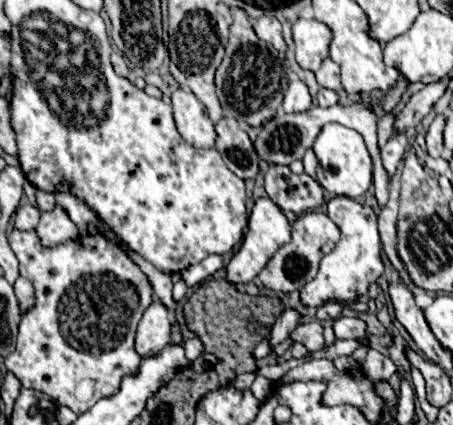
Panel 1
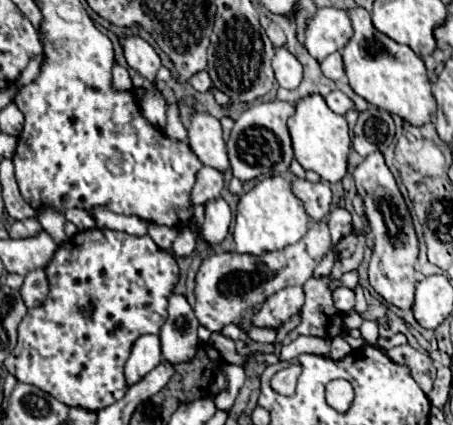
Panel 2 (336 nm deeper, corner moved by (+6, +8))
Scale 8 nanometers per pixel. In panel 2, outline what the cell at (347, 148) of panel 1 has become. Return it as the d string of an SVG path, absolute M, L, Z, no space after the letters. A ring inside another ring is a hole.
M314 94L296 102L296 114L288 120L294 158L302 164L304 170L312 170L322 176L322 180L334 184L348 174L348 154L352 140L348 136L348 122L342 114L336 114L328 108L322 96Z

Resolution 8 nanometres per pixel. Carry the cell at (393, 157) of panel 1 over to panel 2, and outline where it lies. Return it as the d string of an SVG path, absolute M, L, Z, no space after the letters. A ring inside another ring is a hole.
M374 152L354 170L356 188L364 198L366 218L374 234L374 250L370 258L370 286L392 306L410 310L414 304L414 262L418 258L418 240L412 228L410 212L396 186L392 172L388 170L382 152Z

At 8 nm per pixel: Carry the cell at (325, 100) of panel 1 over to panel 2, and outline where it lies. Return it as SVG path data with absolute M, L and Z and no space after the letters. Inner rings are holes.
M340 90L330 92L330 94L326 96L326 104L328 104L334 112L338 112L338 114L346 114L350 108L354 108L352 100L350 100L344 92L340 92Z

